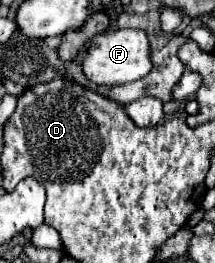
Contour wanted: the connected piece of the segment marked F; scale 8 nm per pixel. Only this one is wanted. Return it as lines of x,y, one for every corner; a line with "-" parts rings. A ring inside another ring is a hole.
111,30
105,34
97,34
81,62
83,74
87,80
95,84
105,84
105,86
117,86
117,84
127,84
133,80
143,78
149,72
149,40
143,34
143,30

